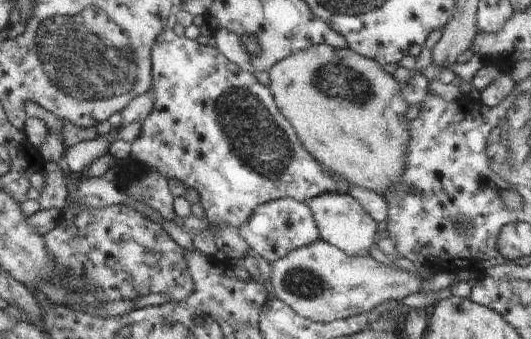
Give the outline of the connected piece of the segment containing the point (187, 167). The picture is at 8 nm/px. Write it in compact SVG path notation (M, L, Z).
M165 29L157 38L152 49L153 62L153 85L152 94L154 96L153 109L147 118L143 121L141 135L131 144L131 157L137 162L146 164L147 169L158 169L166 178L178 179L183 181L187 187L195 189L200 196L199 204L205 210L205 215L211 224L217 225L216 229L221 233L215 237L216 247L223 251L227 258L235 258L238 261L243 261L247 258L247 251L249 251L249 244L245 238L237 233L242 225L249 223L254 211L266 203L282 200L283 198L293 198L300 202L306 202L309 199L316 198L323 194L347 194L350 191L350 183L339 174L333 175L330 169L321 165L319 161L309 153L308 148L304 146L300 136L296 132L296 128L281 113L280 107L277 105L269 86L262 85L255 79L252 73L243 71L236 63L233 63L226 55L221 53L217 47L202 45L199 41L189 39L185 36L179 36L175 31Z

